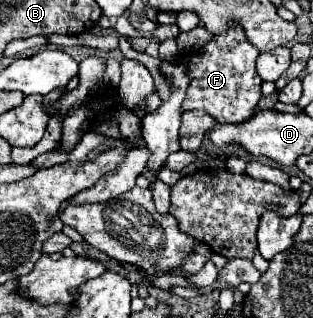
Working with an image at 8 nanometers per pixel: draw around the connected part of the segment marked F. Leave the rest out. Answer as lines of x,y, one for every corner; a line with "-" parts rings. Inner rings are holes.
229,24
227,32
213,34
213,38
193,54
183,56
183,64
191,74
191,84
183,102
183,110
203,108
217,122
239,124
253,116
257,102
261,98
261,78
255,70
255,60
259,50
245,38
239,24

